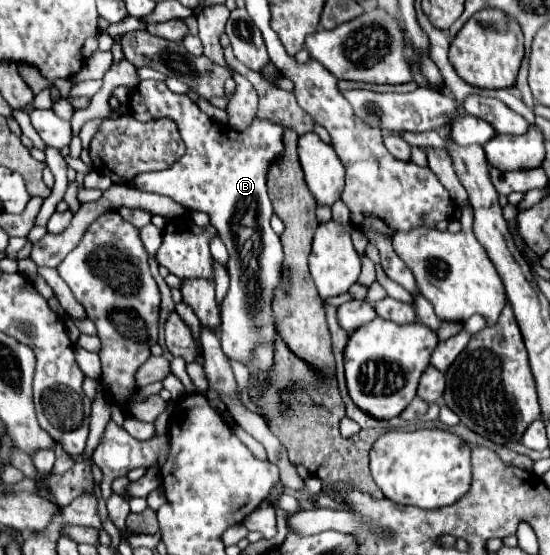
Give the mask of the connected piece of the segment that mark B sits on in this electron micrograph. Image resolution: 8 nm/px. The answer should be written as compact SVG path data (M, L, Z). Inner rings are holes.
M140 81L140 85L136 85L136 89L132 91L130 109L138 121L150 121L150 119L160 119L160 117L170 117L170 119L178 121L180 135L184 135L184 143L186 143L184 157L164 171L138 175L136 179L132 179L132 185L140 191L168 195L190 211L204 211L210 215L210 223L216 227L216 231L218 231L220 239L224 241L228 255L230 255L230 259L228 259L230 289L228 289L228 295L220 307L220 315L222 315L220 343L222 343L224 353L230 359L236 359L236 361L248 365L250 373L258 377L256 387L250 389L250 397L256 397L258 387L268 379L268 373L258 373L256 369L252 369L252 365L250 365L252 349L260 341L274 341L276 327L274 327L274 319L272 319L270 299L272 299L272 291L280 285L280 279L282 279L280 277L282 255L276 255L276 233L270 227L272 203L266 193L266 167L282 153L282 131L284 129L280 125L274 125L264 119L254 119L254 123L246 131L234 131L228 127L218 129L218 123L212 121L208 115L204 115L188 95L172 93L166 87L166 83L162 83L162 81Z

